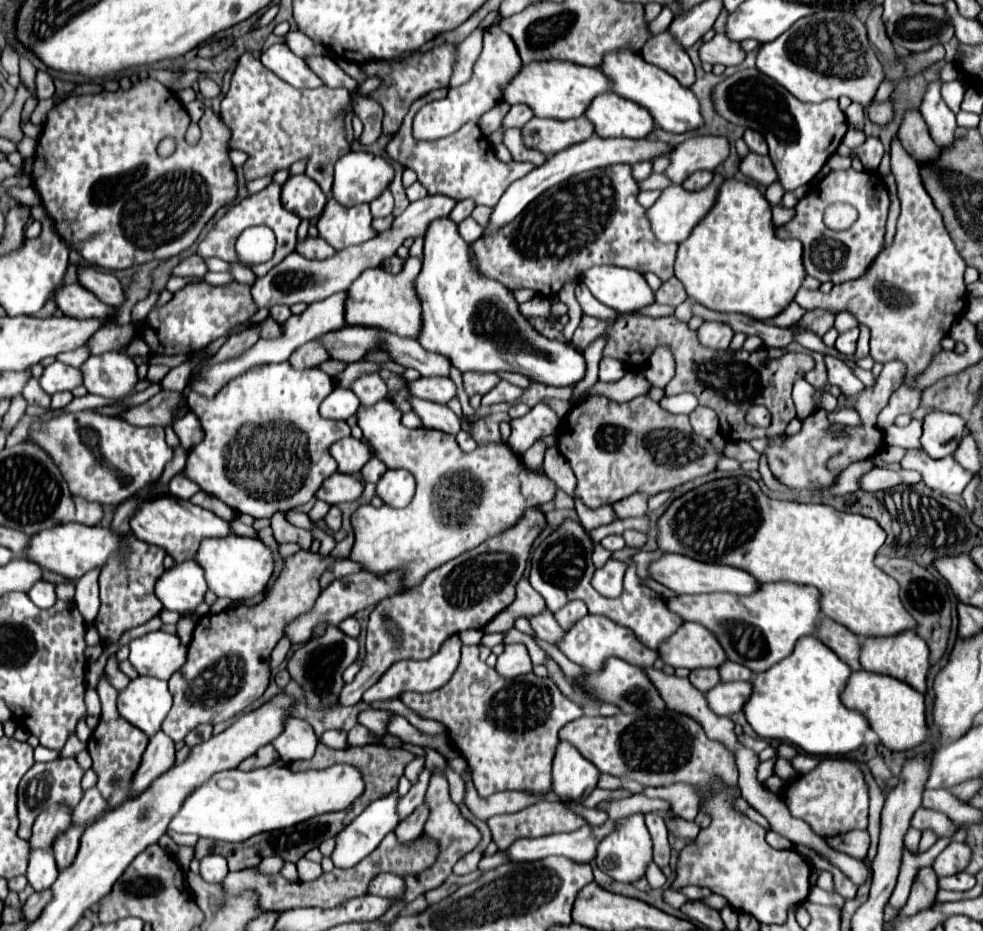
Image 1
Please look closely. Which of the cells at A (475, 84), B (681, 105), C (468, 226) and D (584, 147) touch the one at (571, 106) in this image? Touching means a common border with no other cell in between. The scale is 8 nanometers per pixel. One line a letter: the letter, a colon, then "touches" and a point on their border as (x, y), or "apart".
A: touches (510, 82)
B: touches (609, 76)
C: apart
D: apart

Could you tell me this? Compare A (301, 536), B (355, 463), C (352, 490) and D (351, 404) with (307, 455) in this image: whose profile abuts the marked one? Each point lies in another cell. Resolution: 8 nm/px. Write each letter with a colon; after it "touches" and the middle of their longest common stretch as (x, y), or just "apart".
A: touches (278, 511)
B: touches (330, 452)
C: touches (323, 481)
D: touches (327, 417)

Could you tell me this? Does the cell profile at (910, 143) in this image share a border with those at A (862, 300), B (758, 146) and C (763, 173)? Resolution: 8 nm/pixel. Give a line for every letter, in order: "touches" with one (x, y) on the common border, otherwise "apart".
A: touches (906, 150)
B: apart
C: apart

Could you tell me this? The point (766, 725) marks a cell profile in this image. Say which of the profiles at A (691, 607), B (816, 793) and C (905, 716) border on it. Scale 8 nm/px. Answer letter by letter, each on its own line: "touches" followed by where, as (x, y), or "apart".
A: touches (787, 655)
B: touches (833, 756)
C: touches (853, 707)

